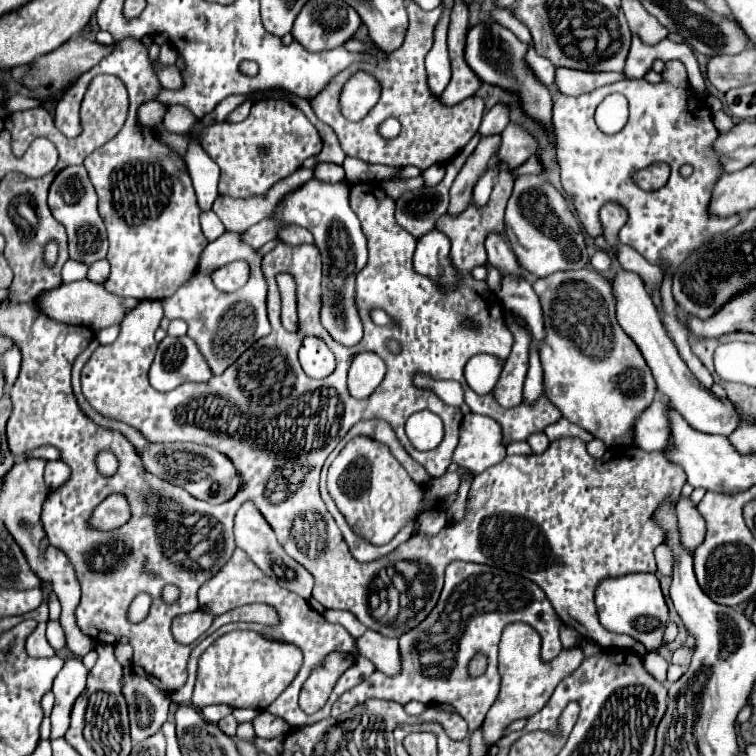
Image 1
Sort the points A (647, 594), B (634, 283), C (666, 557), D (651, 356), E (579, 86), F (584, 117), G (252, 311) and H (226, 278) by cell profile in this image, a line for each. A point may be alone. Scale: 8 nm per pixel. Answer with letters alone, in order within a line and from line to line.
A
B D
C
E
F
G
H

